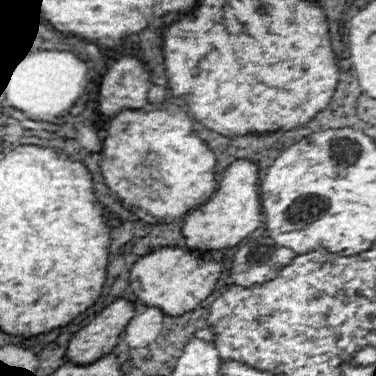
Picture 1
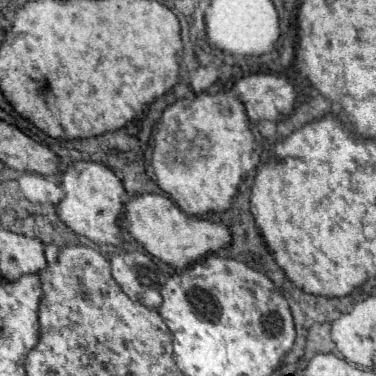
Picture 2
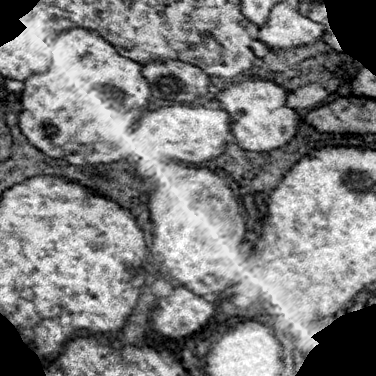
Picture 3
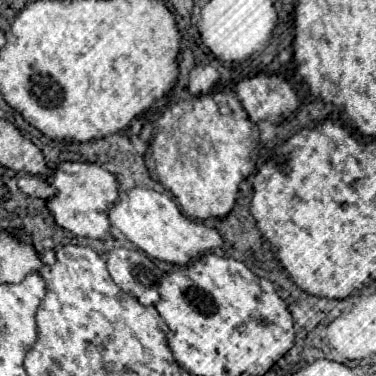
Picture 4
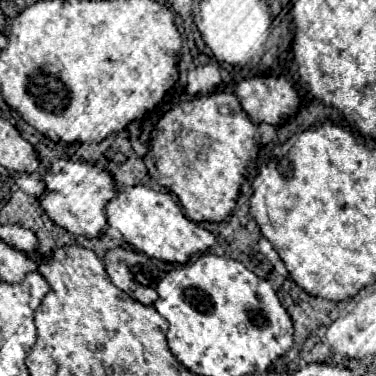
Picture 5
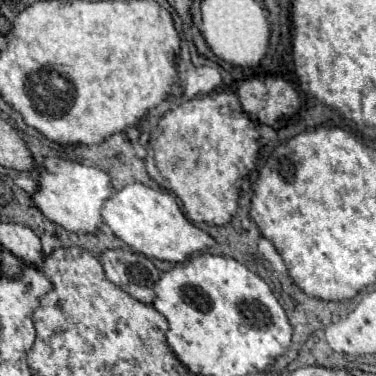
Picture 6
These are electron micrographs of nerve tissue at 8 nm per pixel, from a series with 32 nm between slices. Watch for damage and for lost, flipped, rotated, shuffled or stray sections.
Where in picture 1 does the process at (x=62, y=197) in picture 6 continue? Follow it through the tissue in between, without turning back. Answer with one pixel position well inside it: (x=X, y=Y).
(x=175, y=278)

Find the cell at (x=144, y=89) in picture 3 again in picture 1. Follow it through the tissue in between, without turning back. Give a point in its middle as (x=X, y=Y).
(x=332, y=188)

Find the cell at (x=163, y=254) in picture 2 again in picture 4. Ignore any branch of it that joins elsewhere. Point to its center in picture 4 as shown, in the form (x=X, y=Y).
(x=152, y=221)

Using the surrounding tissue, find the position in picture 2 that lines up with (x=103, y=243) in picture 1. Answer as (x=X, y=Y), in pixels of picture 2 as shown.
(x=109, y=125)

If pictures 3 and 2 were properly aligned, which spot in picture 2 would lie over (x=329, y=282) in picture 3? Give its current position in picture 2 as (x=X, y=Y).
(x=124, y=23)

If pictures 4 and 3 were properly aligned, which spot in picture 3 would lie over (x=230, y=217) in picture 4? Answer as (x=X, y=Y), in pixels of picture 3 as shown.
(x=143, y=193)

